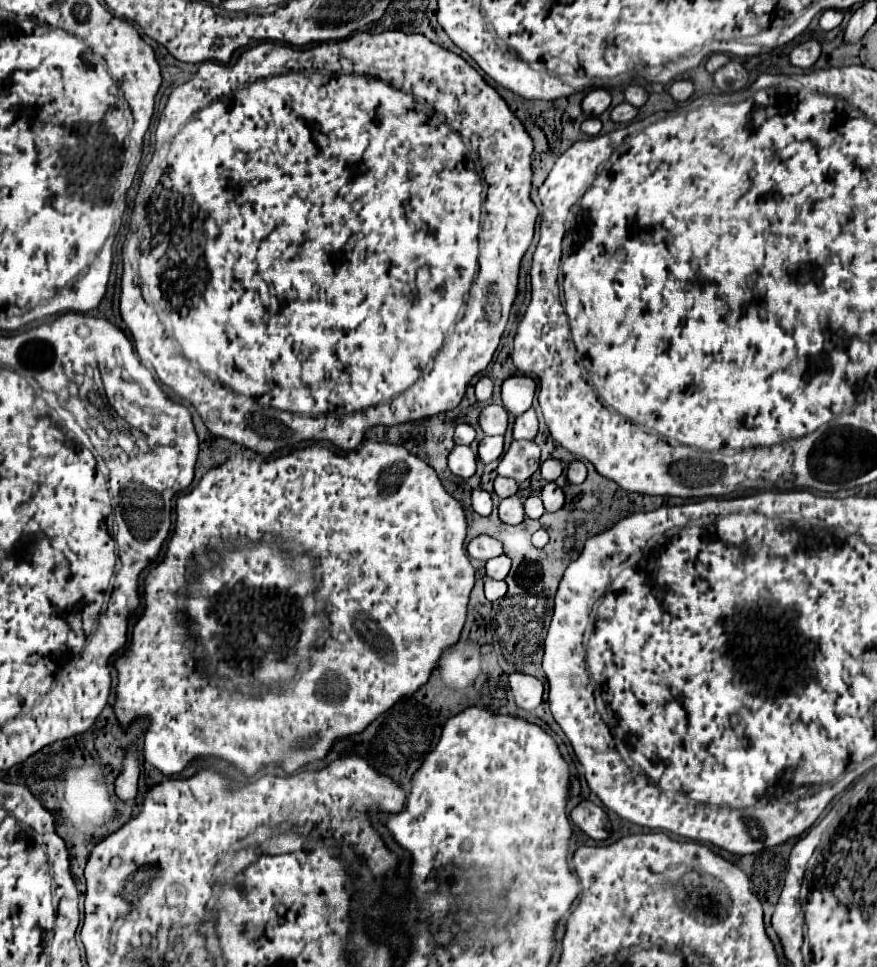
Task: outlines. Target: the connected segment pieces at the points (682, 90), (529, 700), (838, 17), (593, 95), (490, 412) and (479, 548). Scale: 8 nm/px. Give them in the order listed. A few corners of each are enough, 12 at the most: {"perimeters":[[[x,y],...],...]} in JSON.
{"perimeters":[[[674,81],[670,97],[686,101],[694,87],[690,81]],[[512,673],[512,689],[520,709],[534,711],[542,703],[542,681]],[[824,11],[820,27],[824,31],[836,29],[842,23],[842,13]],[[592,89],[582,111],[598,117],[610,105],[610,95],[604,89]],[[490,403],[478,423],[484,435],[504,435],[508,413]],[[478,535],[468,543],[474,559],[502,555],[502,543],[488,535]]]}

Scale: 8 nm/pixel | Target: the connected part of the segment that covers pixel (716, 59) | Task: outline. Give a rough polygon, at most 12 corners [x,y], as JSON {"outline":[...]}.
{"outline":[[716,53],[706,61],[706,71],[714,73],[730,61],[728,55]]}

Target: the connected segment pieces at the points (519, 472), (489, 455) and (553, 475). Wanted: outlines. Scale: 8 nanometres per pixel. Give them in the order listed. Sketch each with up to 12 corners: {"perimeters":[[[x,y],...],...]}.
{"perimeters":[[[512,441],[498,465],[498,475],[518,483],[538,469],[534,441]],[[484,437],[478,445],[482,463],[502,455],[502,437]],[[546,459],[540,473],[546,481],[556,481],[562,473],[558,459]]]}

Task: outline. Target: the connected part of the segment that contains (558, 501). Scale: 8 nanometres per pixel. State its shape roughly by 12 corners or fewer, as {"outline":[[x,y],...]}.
{"outline":[[548,483],[542,493],[544,509],[558,511],[564,493],[556,483]]}

